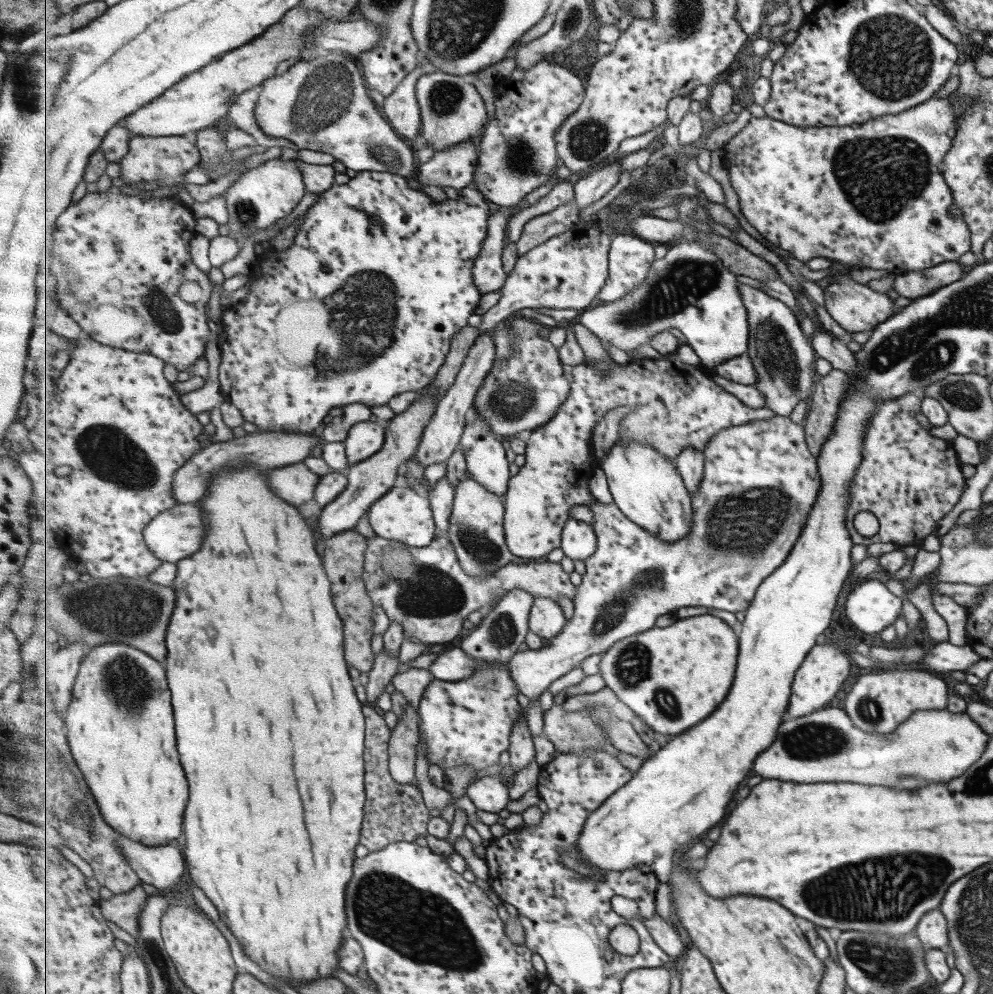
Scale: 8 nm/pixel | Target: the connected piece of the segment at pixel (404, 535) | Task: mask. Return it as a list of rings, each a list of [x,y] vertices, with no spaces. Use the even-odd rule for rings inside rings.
[[[399,482],[369,508],[368,518],[374,533],[388,540],[399,540],[411,547],[430,546],[437,538],[438,528],[430,497]]]

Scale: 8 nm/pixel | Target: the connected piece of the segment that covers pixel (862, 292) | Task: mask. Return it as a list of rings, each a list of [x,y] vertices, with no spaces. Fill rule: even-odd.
[[[831,269],[827,276],[833,276],[833,282],[822,290],[823,304],[827,314],[831,316],[844,331],[865,332],[874,331],[876,324],[883,323],[893,312],[894,300],[885,293],[873,292],[866,284],[855,282],[846,272]]]

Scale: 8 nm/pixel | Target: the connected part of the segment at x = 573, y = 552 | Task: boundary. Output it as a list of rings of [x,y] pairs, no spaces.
[[[571,518],[563,532],[562,546],[564,555],[574,560],[587,561],[598,550],[598,537],[594,526]]]

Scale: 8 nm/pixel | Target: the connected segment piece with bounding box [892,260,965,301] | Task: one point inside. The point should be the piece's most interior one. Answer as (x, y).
(910, 284)

